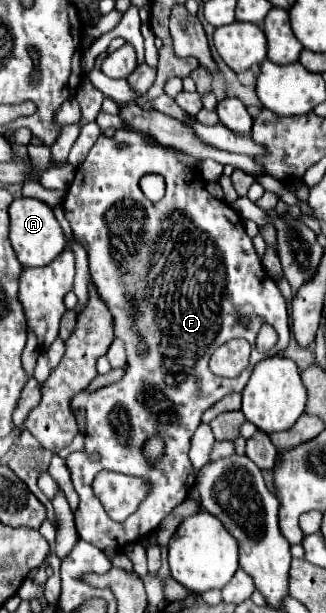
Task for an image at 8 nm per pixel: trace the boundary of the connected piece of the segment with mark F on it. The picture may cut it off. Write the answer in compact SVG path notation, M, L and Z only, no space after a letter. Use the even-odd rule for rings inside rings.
M116 131L114 137L100 135L94 147L90 149L88 157L78 165L76 177L66 191L66 199L62 207L74 235L80 239L80 243L88 251L90 275L98 287L100 297L112 311L114 333L118 339L126 343L126 353L128 353L126 375L120 383L112 383L94 393L78 393L72 399L74 411L80 407L86 409L86 447L84 447L84 453L72 453L66 459L72 473L74 489L80 495L80 507L74 513L80 539L92 543L100 551L104 549L118 551L128 543L134 543L150 535L152 531L156 531L160 521L178 503L182 503L188 497L195 482L195 477L192 476L194 467L188 459L190 439L196 427L200 425L202 413L208 407L212 407L224 395L240 393L244 389L242 413L246 415L246 419L254 423L258 429L266 433L274 433L274 431L290 429L298 421L298 417L306 409L308 395L296 363L288 357L276 355L284 351L290 341L286 301L278 285L266 275L260 263L260 257L252 245L252 239L244 231L242 217L228 203L214 199L206 191L204 179L200 177L200 173L196 169L190 169L188 163L176 157L176 153L164 149L162 145L148 143L142 131L130 131L130 133ZM122 141L128 143L126 149L116 147ZM150 171L166 175L166 195L160 203L148 201L138 185L140 177ZM150 255L154 255L154 275L158 275L156 279L152 279ZM242 319L248 319L248 323L244 325ZM262 323L268 323L274 329L278 329L278 343L270 349L270 353L258 353L254 347L254 339ZM230 339L246 339L252 345L250 365L246 367L246 379L244 379L244 371L240 377L234 377L234 379L218 377L212 371L208 371L208 359L214 353L214 349L228 343ZM168 345L170 345L170 355L168 355L168 371L166 371L164 349ZM152 435L160 435L166 441L166 453L156 467L154 465L150 467L142 455L142 445ZM92 451L100 455L96 463L88 459ZM102 469L110 469L124 475L138 475L140 479L146 479L146 483L150 483L150 495L146 495L146 499L138 505L138 511L122 523L112 521L106 515L102 503L94 497L92 479Z

